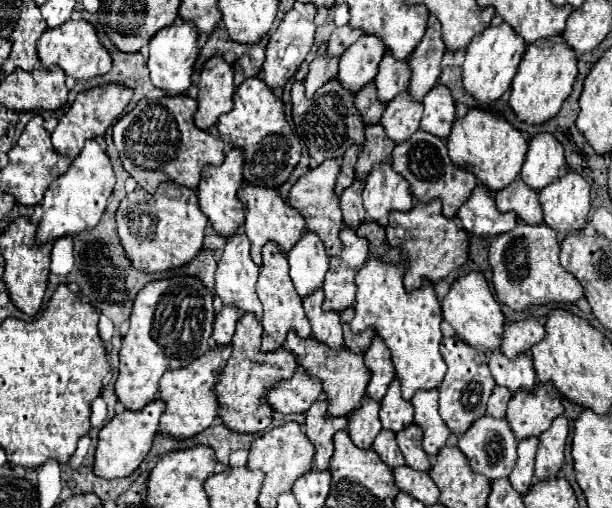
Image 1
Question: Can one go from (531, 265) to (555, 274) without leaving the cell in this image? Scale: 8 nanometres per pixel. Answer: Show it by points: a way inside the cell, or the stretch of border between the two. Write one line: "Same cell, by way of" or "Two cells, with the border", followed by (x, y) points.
Same cell, by way of (543, 269)

